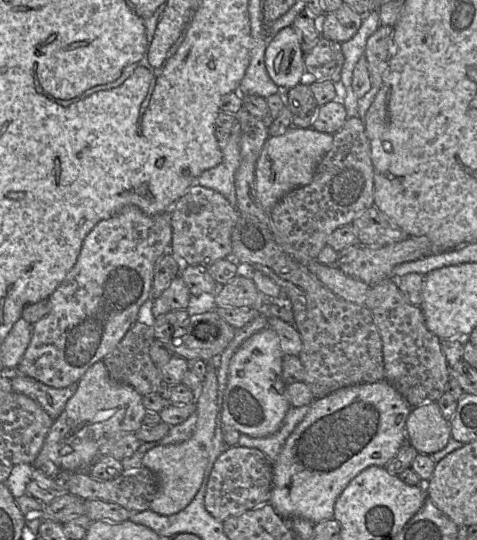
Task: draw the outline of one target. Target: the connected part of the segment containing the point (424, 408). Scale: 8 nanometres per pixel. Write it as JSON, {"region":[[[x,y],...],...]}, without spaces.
{"region":[[[426,402],[412,408],[406,421],[406,435],[420,454],[442,450],[451,438],[451,428],[437,402]]]}

